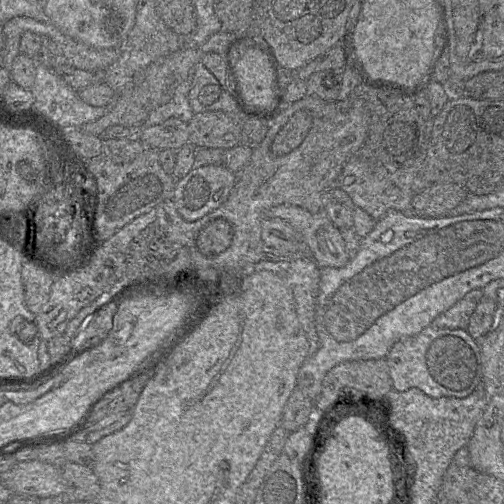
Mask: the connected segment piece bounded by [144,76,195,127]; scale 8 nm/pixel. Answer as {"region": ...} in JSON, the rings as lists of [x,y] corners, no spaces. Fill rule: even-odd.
{"region":[[[189,76],[176,88],[173,98],[168,103],[158,107],[149,114],[144,127],[161,124],[169,118],[177,118],[188,123],[195,115],[189,104],[191,85],[192,78]]]}

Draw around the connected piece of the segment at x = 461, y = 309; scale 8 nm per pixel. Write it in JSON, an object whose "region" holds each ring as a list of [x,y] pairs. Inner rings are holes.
{"region":[[[482,289],[468,292],[462,299],[447,311],[438,315],[431,323],[435,329],[464,329],[467,330],[469,320],[477,305],[483,298]]]}

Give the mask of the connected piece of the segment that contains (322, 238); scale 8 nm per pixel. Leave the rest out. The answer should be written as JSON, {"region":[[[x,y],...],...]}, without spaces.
{"region":[[[292,205],[264,210],[264,220],[274,218],[288,222],[301,233],[309,256],[319,268],[342,268],[349,262],[340,230],[325,214],[311,214]]]}

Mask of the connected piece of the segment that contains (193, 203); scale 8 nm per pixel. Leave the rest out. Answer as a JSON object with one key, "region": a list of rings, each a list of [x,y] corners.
{"region":[[[224,165],[195,166],[186,176],[176,181],[172,201],[187,222],[194,222],[220,207],[236,183],[237,175]]]}

